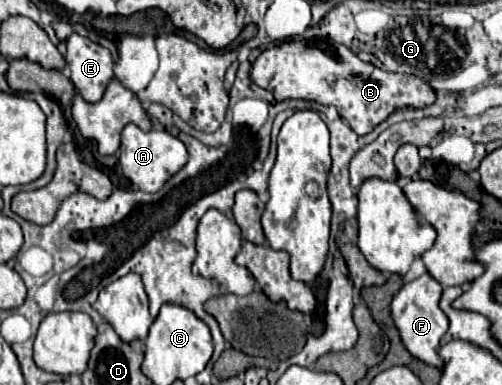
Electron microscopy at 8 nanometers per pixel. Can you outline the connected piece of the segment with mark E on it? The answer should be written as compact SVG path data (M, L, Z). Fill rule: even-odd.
M73 33L65 41L65 45L69 79L73 81L77 93L81 93L85 101L97 103L103 97L107 83L113 79L111 53L105 47L77 33Z

